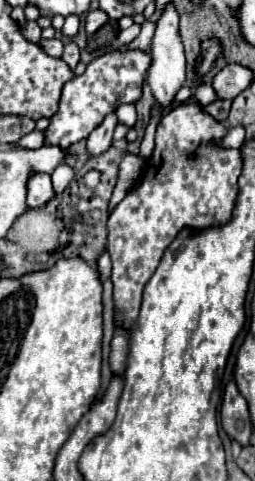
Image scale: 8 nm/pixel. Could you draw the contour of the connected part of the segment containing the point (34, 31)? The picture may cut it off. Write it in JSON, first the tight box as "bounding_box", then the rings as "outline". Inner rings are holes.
{"bounding_box":[22,21,42,43],"outline":[[[28,21],[28,23],[24,25],[22,33],[24,33],[24,37],[26,37],[28,41],[32,41],[32,43],[40,43],[40,39],[42,39],[42,29],[40,29],[40,25],[38,25],[36,21]]]}

